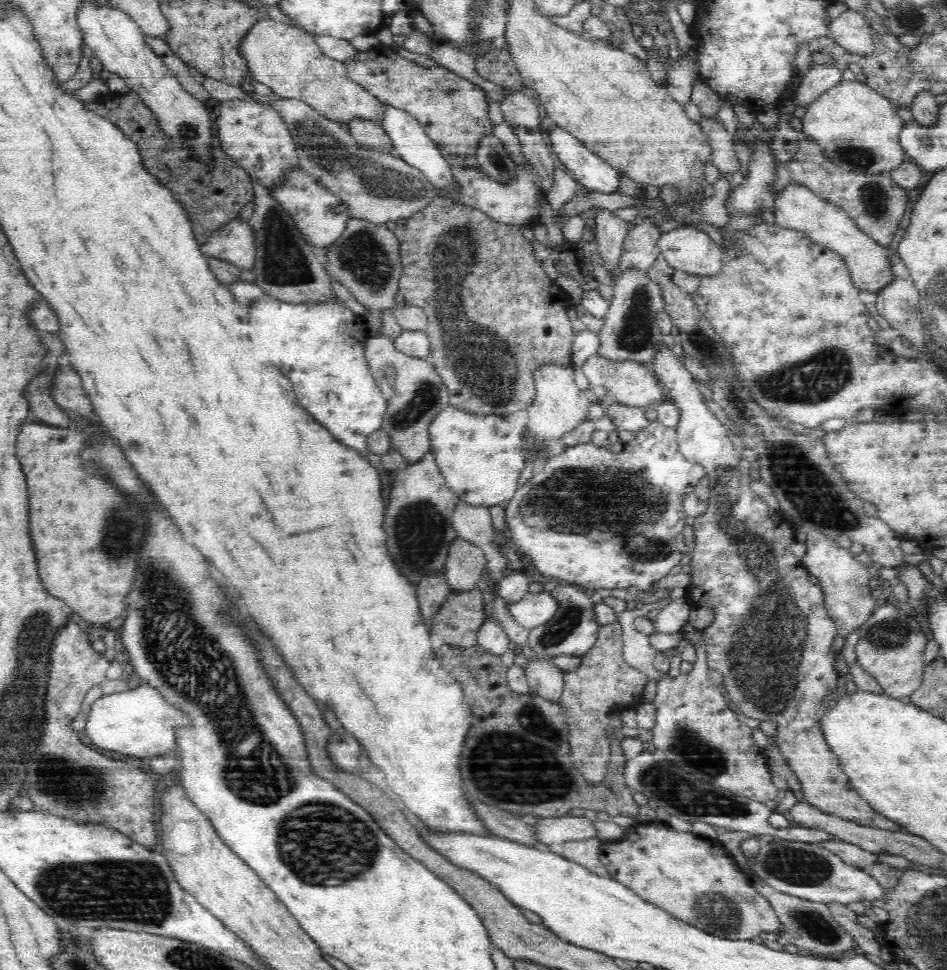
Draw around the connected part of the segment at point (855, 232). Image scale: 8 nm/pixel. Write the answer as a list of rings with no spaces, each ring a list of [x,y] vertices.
[[[788,185],[782,194],[775,197],[772,221],[778,226],[800,231],[816,244],[842,255],[843,261],[847,263],[848,270],[850,270],[854,285],[860,290],[876,293],[894,281],[894,276],[890,272],[892,268],[890,260],[880,250],[876,241],[864,234],[856,222],[848,216],[848,213],[844,212],[844,209],[824,201],[823,198],[813,194],[808,187]]]

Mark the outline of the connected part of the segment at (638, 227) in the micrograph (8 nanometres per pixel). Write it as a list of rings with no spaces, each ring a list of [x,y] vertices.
[[[648,218],[641,223],[637,220],[632,222],[615,274],[621,275],[626,267],[640,267],[646,271],[654,266],[654,261],[660,256],[657,244],[662,234],[657,226],[655,221],[649,221]]]

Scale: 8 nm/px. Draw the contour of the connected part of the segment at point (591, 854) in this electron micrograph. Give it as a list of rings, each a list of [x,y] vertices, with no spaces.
[[[597,837],[580,841],[576,840],[562,843],[557,846],[555,851],[562,857],[581,864],[593,874],[608,877],[608,870],[601,863],[599,855],[599,848],[602,843],[603,840]]]

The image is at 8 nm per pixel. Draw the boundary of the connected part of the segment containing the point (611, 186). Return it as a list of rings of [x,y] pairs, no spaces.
[[[549,123],[543,129],[548,131],[550,144],[558,160],[572,172],[578,183],[590,191],[605,194],[618,191],[620,174],[616,168],[606,164],[567,130]]]

